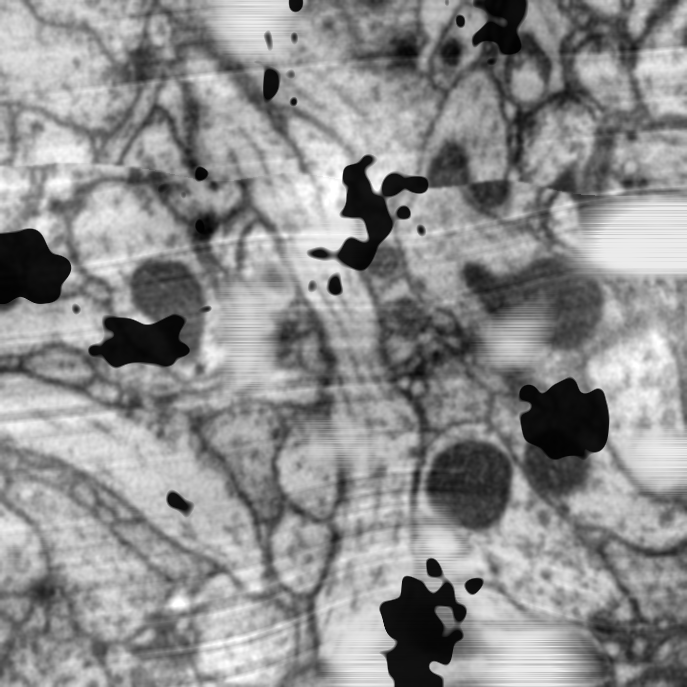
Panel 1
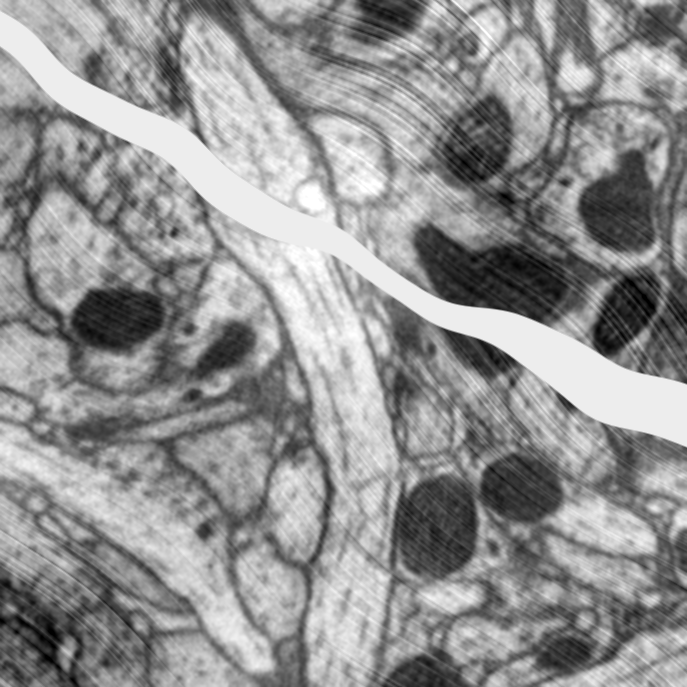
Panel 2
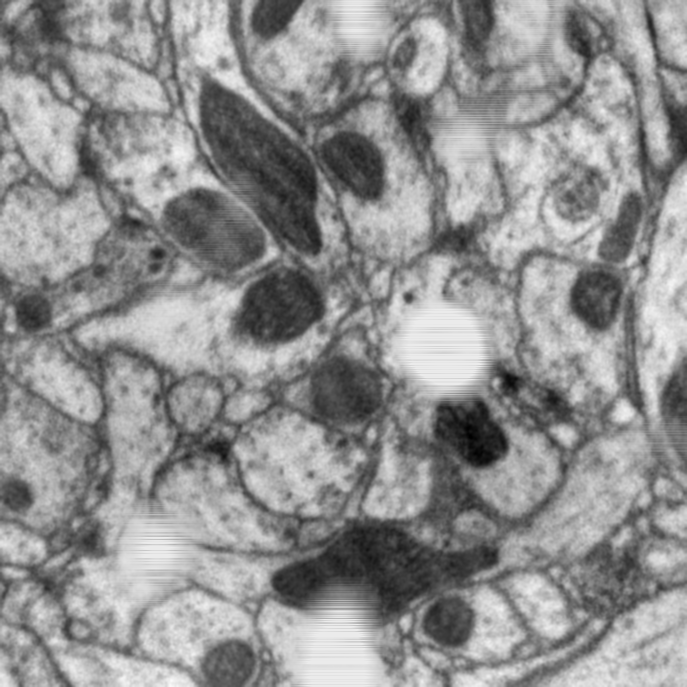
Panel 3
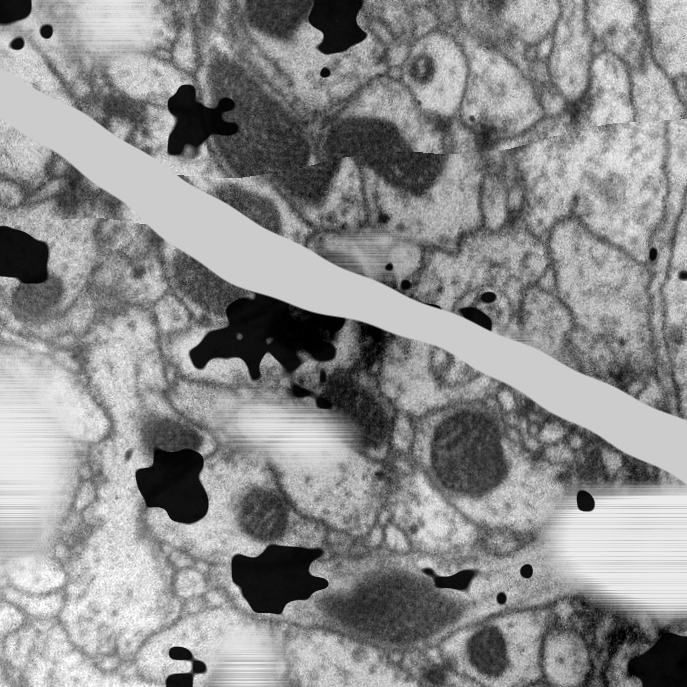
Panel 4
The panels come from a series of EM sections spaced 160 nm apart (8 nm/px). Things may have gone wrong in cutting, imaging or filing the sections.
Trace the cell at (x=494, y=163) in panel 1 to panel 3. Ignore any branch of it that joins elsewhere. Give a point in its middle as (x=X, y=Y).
(x=502, y=12)

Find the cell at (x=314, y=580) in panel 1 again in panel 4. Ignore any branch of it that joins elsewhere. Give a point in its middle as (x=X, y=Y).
(x=228, y=508)

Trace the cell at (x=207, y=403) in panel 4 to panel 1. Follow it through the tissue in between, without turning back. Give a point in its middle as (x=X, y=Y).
(x=249, y=436)

